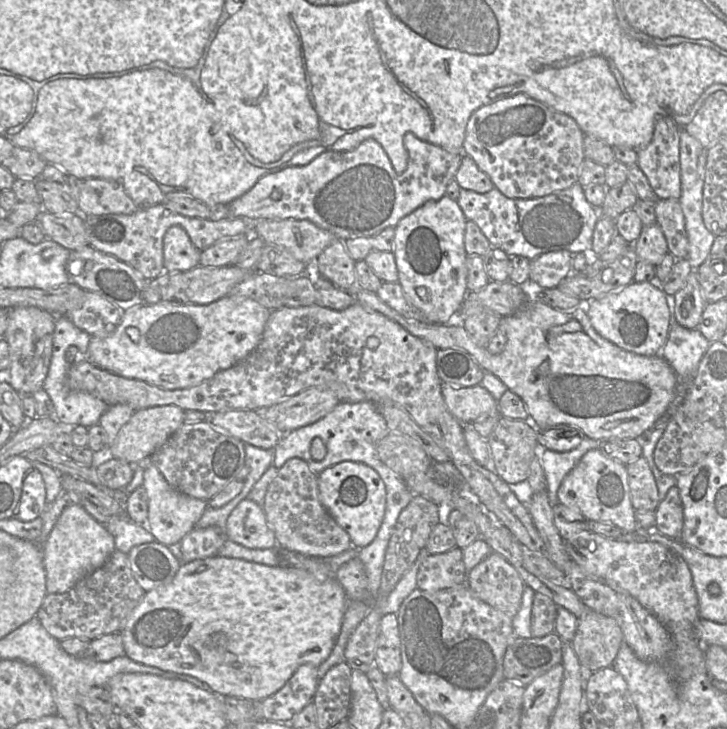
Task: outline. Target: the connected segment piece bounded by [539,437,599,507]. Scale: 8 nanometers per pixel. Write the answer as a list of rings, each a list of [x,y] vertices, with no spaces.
[[[584,437],[575,449],[568,452],[540,449],[539,459],[544,472],[546,493],[551,507],[559,503],[557,491],[563,479],[577,465],[586,452],[596,448],[599,448],[599,441]]]

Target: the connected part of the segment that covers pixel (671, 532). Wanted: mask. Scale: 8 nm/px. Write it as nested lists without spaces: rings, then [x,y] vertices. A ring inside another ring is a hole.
[[[671,487],[655,510],[655,528],[663,536],[680,540],[683,528],[683,510],[679,491]]]

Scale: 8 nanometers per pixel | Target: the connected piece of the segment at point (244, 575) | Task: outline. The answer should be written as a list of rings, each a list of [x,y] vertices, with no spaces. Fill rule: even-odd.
[[[217,555],[182,563],[177,574],[169,583],[147,591],[142,601],[126,619],[120,633],[123,638],[125,655],[138,663],[195,677],[206,683],[214,694],[259,701],[280,690],[300,665],[312,664],[318,667],[329,657],[340,634],[346,605],[345,590],[336,577],[319,580],[313,574],[292,566],[268,566]]]

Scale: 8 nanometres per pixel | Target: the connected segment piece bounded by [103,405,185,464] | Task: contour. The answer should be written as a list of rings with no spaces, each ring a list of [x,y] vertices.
[[[175,405],[155,406],[135,411],[103,454],[129,464],[137,464],[140,460],[151,457],[184,424],[184,413],[184,410]]]

